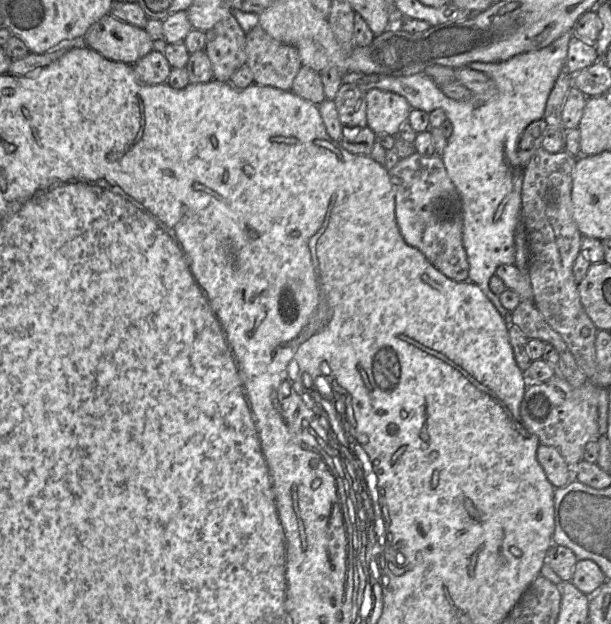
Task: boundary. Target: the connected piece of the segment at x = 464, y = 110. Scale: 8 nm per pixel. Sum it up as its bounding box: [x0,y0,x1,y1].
[342,27,574,319]

